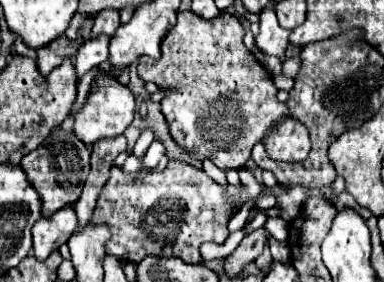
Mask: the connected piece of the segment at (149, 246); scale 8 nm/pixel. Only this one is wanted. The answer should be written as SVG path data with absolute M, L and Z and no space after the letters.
M171 159L169 165L167 165L163 171L139 171L137 175L135 175L135 173L127 173L125 169L113 165L113 167L111 167L111 177L109 177L109 181L105 183L105 187L101 189L101 195L99 195L99 199L97 199L97 207L95 207L93 219L95 219L95 221L105 221L105 223L111 225L113 237L111 237L109 245L105 247L109 255L115 255L115 257L119 257L119 259L131 259L133 263L141 263L147 255L153 255L153 257L179 257L179 259L183 259L185 263L201 263L199 247L201 247L203 243L213 241L213 243L217 243L217 245L221 245L221 243L225 243L225 239L229 237L229 227L227 227L227 223L229 223L229 219L231 219L231 213L235 211L235 203L233 203L233 201L231 201L231 203L225 201L225 193L227 193L227 195L241 195L243 191L245 191L245 185L243 185L243 183L239 183L239 185L229 185L229 183L227 183L227 185L219 185L219 183L215 183L211 177L207 177L207 173L205 173L203 169L197 169L197 167L193 167L193 165L185 163L185 161L179 161L179 159Z

